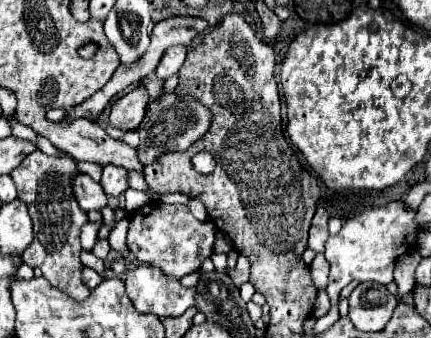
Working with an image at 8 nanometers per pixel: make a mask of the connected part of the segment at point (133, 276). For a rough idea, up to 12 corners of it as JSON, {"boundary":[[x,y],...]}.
{"boundary":[[139,265],[125,275],[139,313],[179,317],[195,305],[193,289]]}

